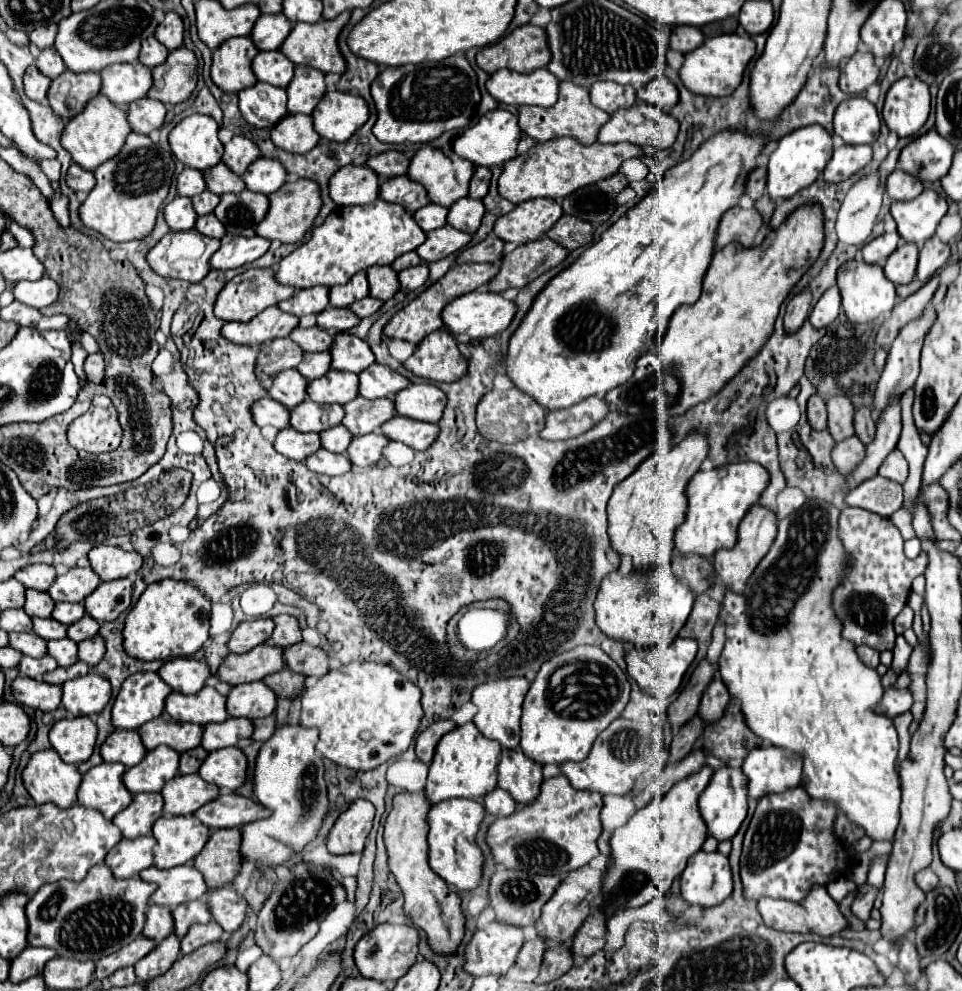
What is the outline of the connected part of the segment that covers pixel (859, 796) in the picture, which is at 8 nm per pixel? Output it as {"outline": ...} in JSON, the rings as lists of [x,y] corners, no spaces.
{"outline":[[[808,499],[798,511],[794,511],[790,517],[786,517],[780,525],[778,525],[778,537],[774,541],[774,545],[770,547],[768,555],[760,561],[760,565],[756,567],[754,575],[750,577],[746,591],[742,595],[736,593],[726,593],[722,607],[730,613],[730,621],[726,625],[726,645],[722,649],[720,655],[720,675],[724,685],[728,687],[730,695],[734,699],[740,701],[742,707],[742,715],[746,725],[766,743],[772,743],[774,747],[786,749],[794,755],[798,755],[802,759],[802,781],[800,787],[806,789],[806,793],[812,799],[824,799],[828,803],[834,803],[834,807],[838,809],[838,813],[844,813],[848,817],[848,821],[860,829],[864,829],[864,833],[874,839],[874,841],[894,841],[896,835],[896,827],[898,827],[898,805],[900,805],[900,777],[896,771],[896,759],[898,759],[898,733],[896,727],[892,723],[890,717],[886,715],[876,715],[872,709],[876,707],[876,703],[880,701],[884,687],[880,683],[880,675],[876,669],[866,667],[856,651],[854,651],[854,643],[848,643],[846,639],[842,639],[842,623],[838,623],[834,611],[830,609],[830,595],[834,591],[834,587],[840,583],[840,579],[844,577],[844,549],[842,543],[838,539],[838,515],[840,511],[836,507],[832,507],[828,501],[814,501]]]}

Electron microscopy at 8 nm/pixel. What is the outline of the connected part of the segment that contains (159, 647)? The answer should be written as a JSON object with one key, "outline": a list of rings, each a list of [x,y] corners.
{"outline":[[[162,579],[148,585],[124,623],[124,649],[130,657],[152,661],[170,657],[190,657],[208,639],[210,601],[190,583]]]}

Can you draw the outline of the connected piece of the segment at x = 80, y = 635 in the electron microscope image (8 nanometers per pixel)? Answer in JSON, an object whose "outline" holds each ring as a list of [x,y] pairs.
{"outline":[[[86,613],[80,621],[76,621],[76,623],[72,623],[72,625],[68,627],[68,637],[70,637],[72,641],[80,643],[80,641],[90,639],[92,635],[96,635],[96,633],[98,633],[98,629],[100,629],[98,621],[94,621],[94,619]]]}

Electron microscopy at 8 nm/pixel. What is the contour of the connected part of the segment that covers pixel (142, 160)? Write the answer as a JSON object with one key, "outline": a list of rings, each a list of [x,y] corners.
{"outline":[[[130,133],[122,151],[114,159],[102,163],[94,175],[96,187],[78,209],[80,221],[110,241],[134,241],[144,239],[156,223],[158,209],[168,195],[174,175],[174,159],[170,151],[154,145],[150,137]]]}

